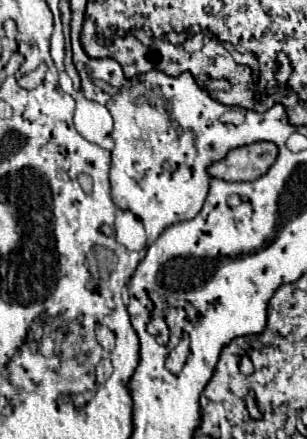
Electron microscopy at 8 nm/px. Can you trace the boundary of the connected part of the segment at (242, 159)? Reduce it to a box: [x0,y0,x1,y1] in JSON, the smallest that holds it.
[208,143,278,181]

